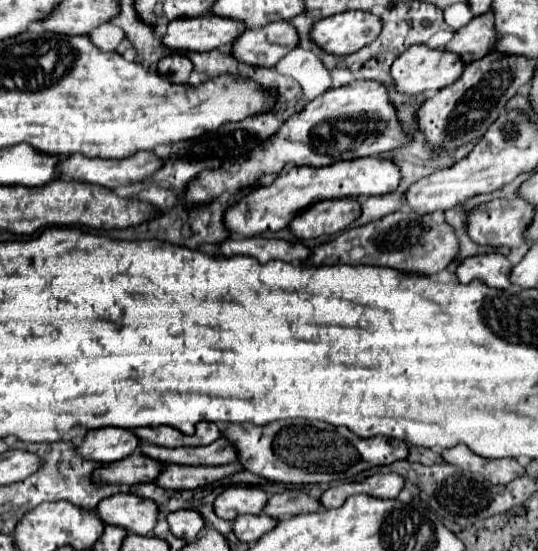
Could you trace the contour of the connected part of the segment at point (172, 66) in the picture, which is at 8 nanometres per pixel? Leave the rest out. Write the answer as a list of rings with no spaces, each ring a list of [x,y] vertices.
[[[168,54],[158,62],[158,74],[172,84],[186,84],[192,72],[192,62],[184,54]]]

